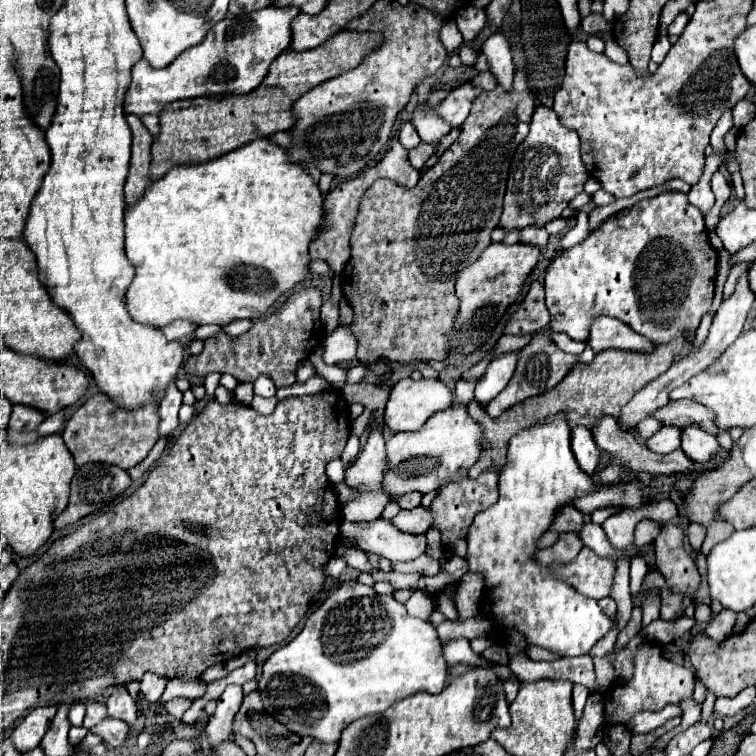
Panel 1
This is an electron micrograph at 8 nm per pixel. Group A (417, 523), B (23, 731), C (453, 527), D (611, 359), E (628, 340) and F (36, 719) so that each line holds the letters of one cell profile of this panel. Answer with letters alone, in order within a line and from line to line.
A
B F
C
D
E

